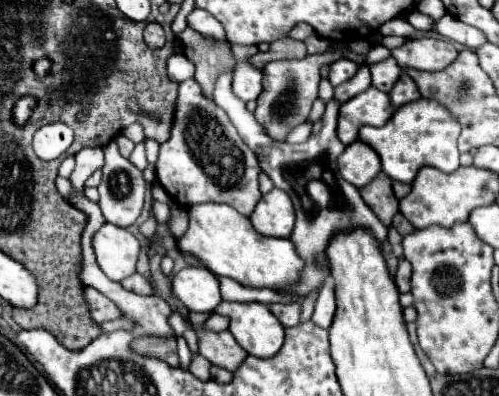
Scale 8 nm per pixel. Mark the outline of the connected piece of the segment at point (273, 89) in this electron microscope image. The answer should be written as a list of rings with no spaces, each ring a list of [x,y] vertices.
[[[334,50],[334,52],[324,52],[324,54],[314,54],[306,56],[302,60],[278,60],[278,62],[268,62],[264,66],[264,88],[262,94],[258,96],[258,106],[254,110],[256,120],[264,126],[266,134],[276,140],[284,140],[286,134],[308,120],[310,108],[314,100],[318,98],[318,84],[320,84],[320,68],[324,64],[332,64],[336,60],[346,58],[346,50]]]

